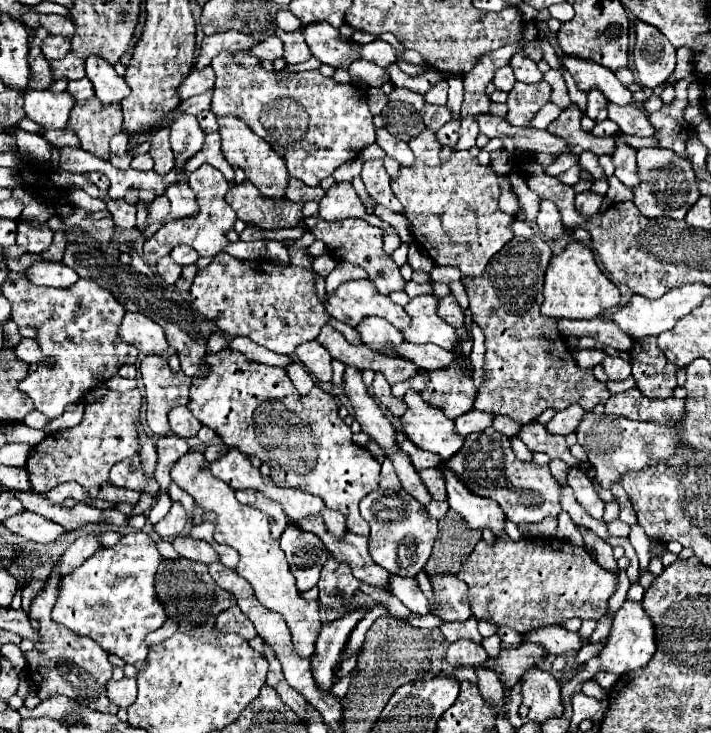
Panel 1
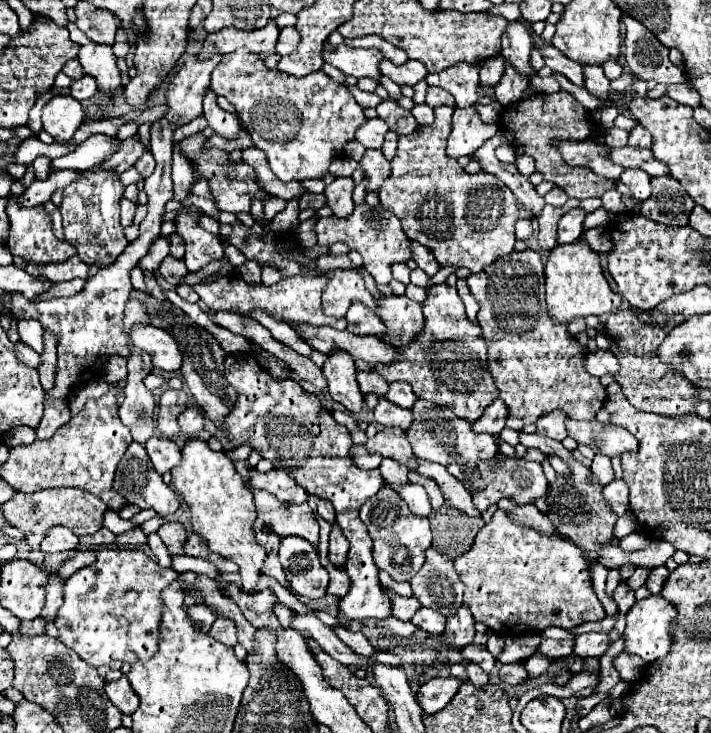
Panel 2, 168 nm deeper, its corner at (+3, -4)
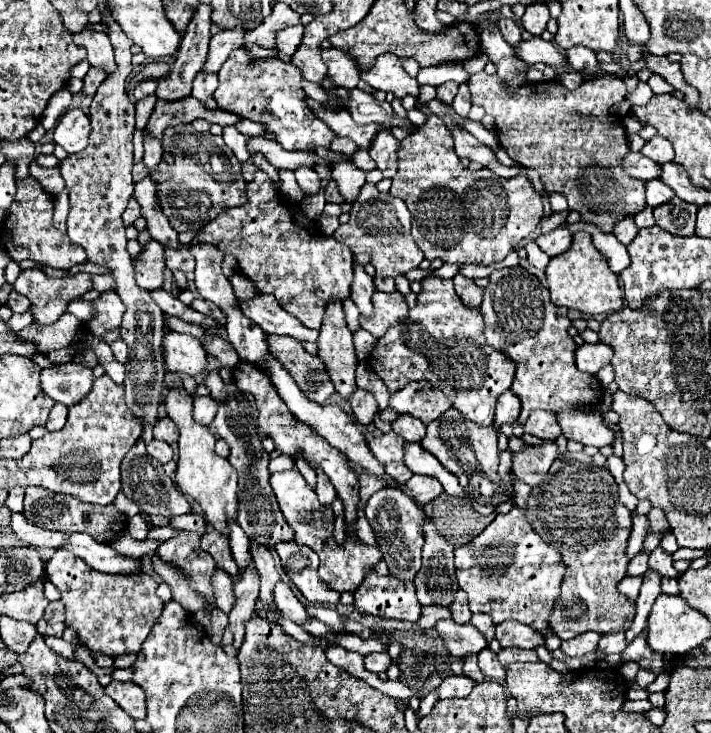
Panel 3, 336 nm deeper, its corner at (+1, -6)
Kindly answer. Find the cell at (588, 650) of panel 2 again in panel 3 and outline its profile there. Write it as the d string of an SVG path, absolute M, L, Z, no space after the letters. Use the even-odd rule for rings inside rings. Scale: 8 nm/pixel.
M604 634L598 642L598 650L604 650L608 654L612 652L622 652L628 646L624 634Z

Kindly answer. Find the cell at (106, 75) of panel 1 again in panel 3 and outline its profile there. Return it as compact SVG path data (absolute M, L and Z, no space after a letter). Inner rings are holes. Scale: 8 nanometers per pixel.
M82 30L74 34L74 44L84 46L88 50L88 62L96 68L106 70L108 74L114 72L116 62L114 62L114 48L110 44L110 38L106 32L98 30Z

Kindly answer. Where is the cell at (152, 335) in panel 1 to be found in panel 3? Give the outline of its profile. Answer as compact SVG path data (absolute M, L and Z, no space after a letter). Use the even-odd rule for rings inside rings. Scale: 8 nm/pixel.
M168 332L164 336L164 356L166 356L166 366L170 368L170 372L184 372L190 376L208 372L206 350L196 338L188 334Z

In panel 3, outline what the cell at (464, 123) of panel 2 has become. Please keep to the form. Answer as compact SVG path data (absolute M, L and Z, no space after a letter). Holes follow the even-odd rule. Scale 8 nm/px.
M460 84L460 90L452 102L452 108L456 110L458 116L466 118L468 116L468 110L470 110L470 92L468 92L468 84Z

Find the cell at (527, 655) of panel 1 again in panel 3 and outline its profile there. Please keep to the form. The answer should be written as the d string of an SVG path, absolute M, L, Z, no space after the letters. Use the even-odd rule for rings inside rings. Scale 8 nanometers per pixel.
M586 632L586 634L576 636L574 640L568 640L568 642L564 640L560 648L566 656L586 656L590 652L596 652L600 638L602 638L600 632Z

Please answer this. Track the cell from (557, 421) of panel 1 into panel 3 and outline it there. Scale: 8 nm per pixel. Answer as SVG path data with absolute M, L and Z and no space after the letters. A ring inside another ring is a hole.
M544 410L532 412L532 416L524 424L524 432L532 434L536 438L542 438L542 440L556 440L562 434L560 426L556 422L556 414L544 412Z

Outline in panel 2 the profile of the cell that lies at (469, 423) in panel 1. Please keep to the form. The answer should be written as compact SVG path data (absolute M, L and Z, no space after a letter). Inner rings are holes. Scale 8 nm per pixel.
M494 400L486 410L484 414L472 422L472 430L476 434L480 432L488 432L488 434L500 434L502 428L506 426L506 416L508 416L508 410L504 406L504 402L500 400Z

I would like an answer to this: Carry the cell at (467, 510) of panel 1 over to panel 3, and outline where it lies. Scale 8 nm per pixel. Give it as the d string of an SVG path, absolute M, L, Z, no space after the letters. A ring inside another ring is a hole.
M406 442L404 444L404 464L414 472L414 474L426 474L444 486L450 496L462 496L462 488L458 484L458 478L450 474L430 452L426 452L418 442Z

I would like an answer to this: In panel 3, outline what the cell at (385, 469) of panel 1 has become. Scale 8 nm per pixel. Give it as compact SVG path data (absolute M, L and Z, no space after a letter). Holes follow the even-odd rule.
M402 462L388 464L388 466L386 466L386 474L388 474L392 480L396 480L400 486L406 484L406 482L412 478L412 472L410 472Z

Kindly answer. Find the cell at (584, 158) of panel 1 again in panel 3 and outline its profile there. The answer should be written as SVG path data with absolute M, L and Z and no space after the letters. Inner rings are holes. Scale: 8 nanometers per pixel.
M626 216L624 220L620 220L616 226L614 226L614 236L624 244L628 246L636 236L638 236L638 226L634 222L632 216Z

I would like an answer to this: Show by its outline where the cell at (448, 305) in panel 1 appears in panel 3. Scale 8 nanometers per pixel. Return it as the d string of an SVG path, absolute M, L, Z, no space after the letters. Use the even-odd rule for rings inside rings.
M426 276L422 282L422 292L418 294L418 304L408 312L402 322L392 326L382 338L378 338L378 344L374 346L368 366L382 378L386 388L390 392L398 392L406 386L406 382L412 380L430 380L432 384L438 384L450 396L454 408L466 416L468 420L480 424L480 426L490 426L494 424L494 410L496 410L496 400L500 394L504 394L514 380L516 364L502 352L494 350L492 346L486 344L484 338L484 318L478 308L468 308L462 304L458 298L452 280L444 280L438 276Z

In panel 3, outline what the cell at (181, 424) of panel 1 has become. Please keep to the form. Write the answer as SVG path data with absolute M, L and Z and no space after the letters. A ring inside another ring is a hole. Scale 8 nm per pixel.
M196 396L194 398L194 420L202 426L210 426L218 412L218 400L212 396Z

